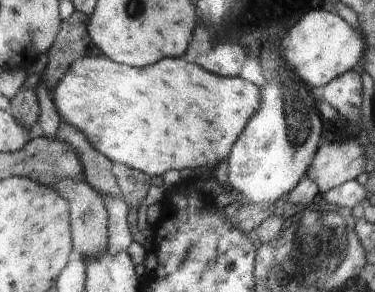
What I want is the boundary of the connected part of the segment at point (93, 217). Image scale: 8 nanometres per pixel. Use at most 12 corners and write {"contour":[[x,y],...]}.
{"contour":[[88,182],[55,185],[72,211],[73,249],[94,258],[109,237],[105,200]]}

